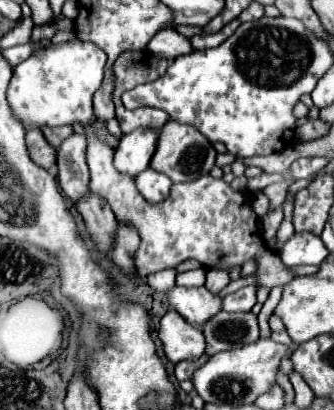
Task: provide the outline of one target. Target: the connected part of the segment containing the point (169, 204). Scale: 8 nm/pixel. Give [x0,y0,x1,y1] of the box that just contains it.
[87,129,293,289]

